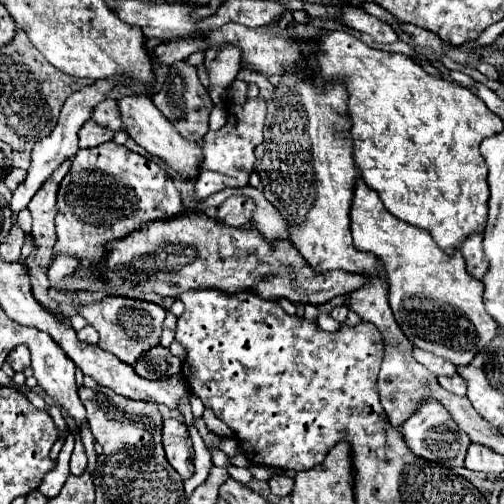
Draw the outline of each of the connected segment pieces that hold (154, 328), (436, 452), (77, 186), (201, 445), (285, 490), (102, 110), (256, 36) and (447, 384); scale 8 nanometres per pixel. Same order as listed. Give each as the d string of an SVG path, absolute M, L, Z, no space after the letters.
M107 295L97 303L89 303L89 305L79 305L75 303L73 309L87 319L87 323L91 327L95 327L99 331L99 347L113 353L115 357L119 357L123 363L133 365L135 361L139 361L139 357L143 353L147 353L147 349L159 345L161 339L161 331L163 331L163 321L167 315L167 309L163 309L157 303L145 301L145 299L131 299L131 297L119 297L119 295Z
M431 399L425 401L425 405L421 405L403 425L401 425L401 433L409 445L409 449L423 459L441 463L445 467L459 467L465 461L467 449L471 445L467 433L459 431L459 427L455 425L455 421L451 421L451 415L447 413L447 409L443 409L443 405L439 405L439 401Z
M109 141L99 147L77 151L67 177L59 185L57 207L59 213L65 217L65 233L59 233L59 241L55 243L53 249L53 259L59 253L73 255L81 261L79 267L85 265L87 269L93 269L95 261L101 261L107 255L107 247L105 247L107 243L115 239L123 239L151 221L171 219L177 213L181 213L181 197L179 191L175 189L173 179L153 159L129 151L125 145L117 145L115 141Z
M193 424L187 427L189 429L189 434L193 443L193 464L195 467L195 471L192 477L184 481L185 493L187 496L189 496L197 486L199 486L207 479L213 463L211 454L207 449L203 439L199 435L196 427Z
M277 475L277 477L273 477L273 479L269 481L269 487L271 487L271 491L273 491L277 497L285 497L285 495L289 495L291 489L293 489L293 479L287 477L287 475Z
M107 97L105 101L101 101L99 105L95 105L95 111L91 113L91 119L95 119L99 125L111 129L111 131L119 131L125 129L121 119L119 119L119 111L117 111L117 101L113 97Z
M225 23L219 29L209 29L203 33L203 41L207 43L207 49L221 45L237 47L241 51L241 67L261 73L267 79L273 75L285 75L289 71L313 71L307 75L319 89L327 87L327 79L339 81L347 89L347 117L351 121L349 139L353 143L355 167L367 187L379 193L385 209L397 219L427 229L435 243L447 253L453 253L469 233L485 229L489 185L487 163L483 161L479 145L485 137L501 133L503 121L493 115L467 87L433 77L425 73L423 67L419 67L411 57L373 49L345 31L321 31L321 37L313 41L317 45L315 51L311 49L311 41L291 33L289 25L279 27L279 23L263 25L259 29L239 23Z
M459 375L439 377L439 385L441 385L443 389L447 389L449 393L455 393L455 395L465 395L465 393L467 393L467 385L465 385L465 381L463 381Z

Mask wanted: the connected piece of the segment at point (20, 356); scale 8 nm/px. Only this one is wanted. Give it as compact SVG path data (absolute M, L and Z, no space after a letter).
M17 345L17 347L9 353L7 363L9 363L15 371L23 371L23 369L31 367L31 355L29 355L27 345Z

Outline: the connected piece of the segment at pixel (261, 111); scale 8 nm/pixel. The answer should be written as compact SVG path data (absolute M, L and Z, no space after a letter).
M261 97L247 99L247 103L241 107L229 104L227 125L219 131L209 131L203 137L205 161L201 165L201 173L194 181L194 198L197 201L204 200L225 188L244 187L249 183L250 174L254 171L255 147L263 141L265 115L267 115L267 109Z

